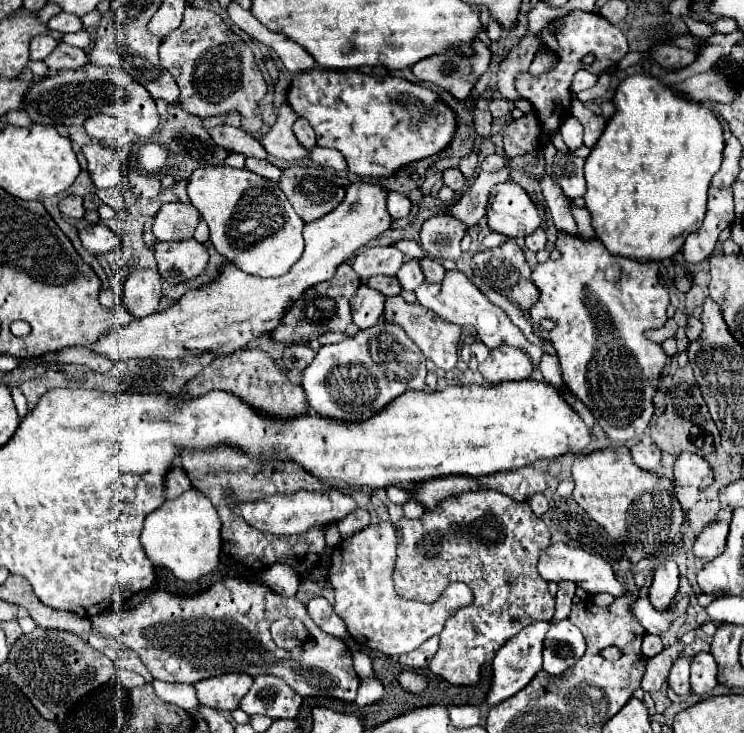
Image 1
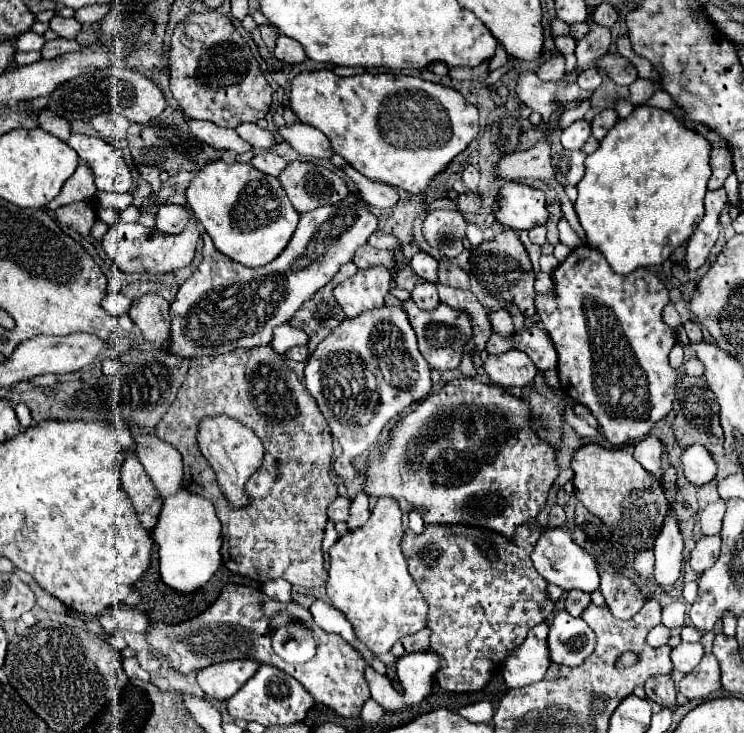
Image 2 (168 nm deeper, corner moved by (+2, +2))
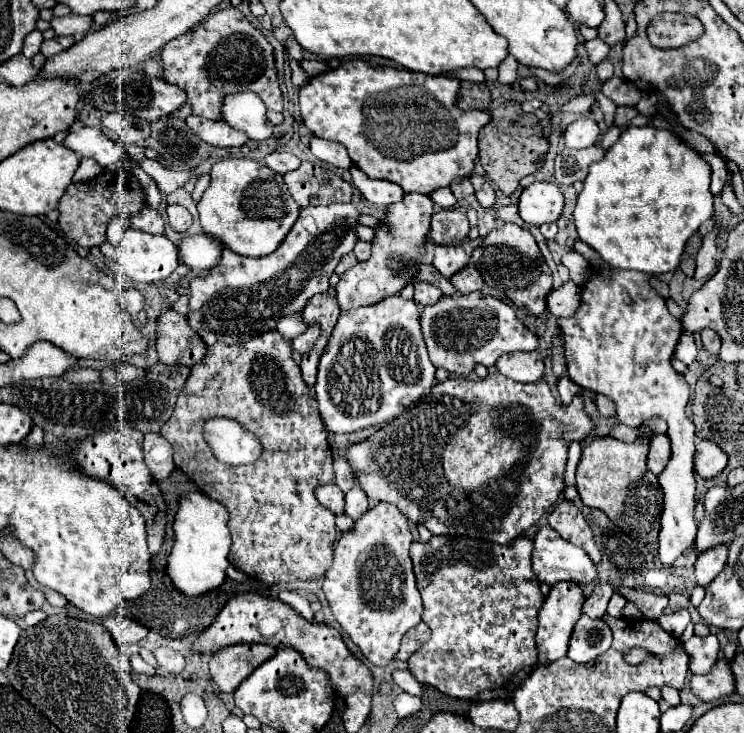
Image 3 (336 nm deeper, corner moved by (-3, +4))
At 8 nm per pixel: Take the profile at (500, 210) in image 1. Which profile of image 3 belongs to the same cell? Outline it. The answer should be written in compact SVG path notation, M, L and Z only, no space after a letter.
M532 183L520 193L518 215L528 225L554 223L564 207L564 197L556 183Z

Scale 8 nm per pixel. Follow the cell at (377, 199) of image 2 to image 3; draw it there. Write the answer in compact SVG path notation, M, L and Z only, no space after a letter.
M350 167L350 175L352 175L352 183L362 193L362 197L376 207L388 207L404 197L404 191L396 183L380 181L380 179L374 181L368 175L364 175L364 171L360 171L358 167Z

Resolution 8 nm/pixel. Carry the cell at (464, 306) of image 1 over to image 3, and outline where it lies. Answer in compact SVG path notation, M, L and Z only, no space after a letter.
M414 283L416 291L414 291L414 301L420 305L420 307L426 307L426 305L434 305L442 293L438 287L434 285L428 285L428 283Z

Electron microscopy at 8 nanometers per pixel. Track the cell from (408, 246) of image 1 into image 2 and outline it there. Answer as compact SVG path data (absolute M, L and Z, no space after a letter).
M377 229L377 231L367 239L367 243L369 243L371 247L377 247L377 249L393 249L393 247L399 247L399 239L395 239L393 235L383 233L381 229Z

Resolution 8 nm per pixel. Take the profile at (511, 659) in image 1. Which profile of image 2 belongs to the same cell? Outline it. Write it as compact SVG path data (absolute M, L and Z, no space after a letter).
M545 623L535 625L529 631L523 645L519 645L519 649L515 649L515 653L511 653L503 661L501 673L509 689L525 687L545 677L545 671L551 663L547 651L547 635L549 635L549 627Z

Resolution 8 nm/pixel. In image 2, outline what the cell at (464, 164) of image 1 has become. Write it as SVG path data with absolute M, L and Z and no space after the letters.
M467 165L467 167L465 167L465 171L463 171L461 179L463 179L463 183L465 183L465 187L467 187L469 191L477 193L477 183L479 183L479 171L477 171L477 169L473 167L473 165Z

